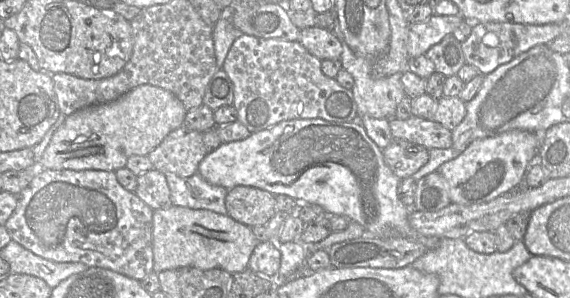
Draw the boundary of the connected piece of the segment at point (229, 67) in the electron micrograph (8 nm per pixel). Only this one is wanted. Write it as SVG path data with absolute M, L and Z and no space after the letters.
M239 35L233 42L222 69L233 84L233 106L240 121L251 133L270 128L290 119L320 118L332 122L359 120L352 91L342 87L335 78L327 77L321 70L321 60L310 54L299 41L276 38L258 38Z

